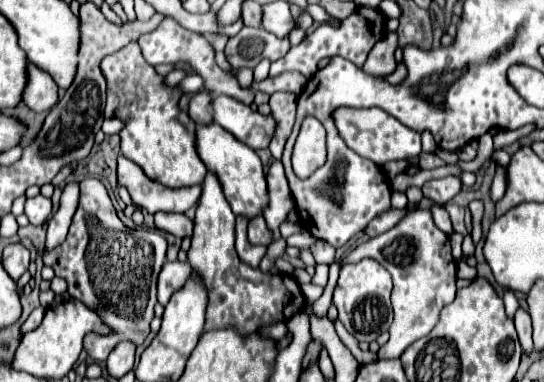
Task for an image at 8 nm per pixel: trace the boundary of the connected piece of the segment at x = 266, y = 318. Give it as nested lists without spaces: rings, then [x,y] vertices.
[[[208,171],[202,181],[202,195],[194,217],[192,247],[188,249],[188,261],[192,265],[192,271],[202,277],[210,299],[204,331],[236,327],[242,335],[248,335],[264,325],[268,327],[274,323],[286,323],[306,307],[306,297],[298,281],[290,275],[272,275],[242,263],[234,249],[234,225],[236,217],[224,197],[224,191],[220,189],[220,181],[216,173]]]

